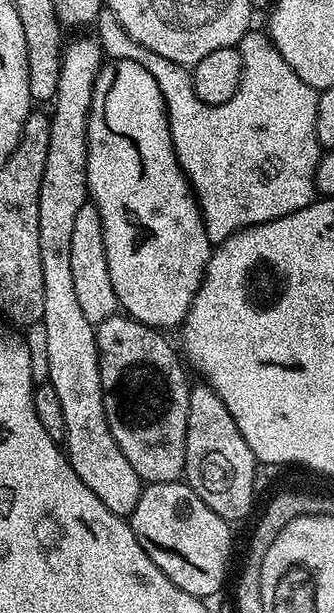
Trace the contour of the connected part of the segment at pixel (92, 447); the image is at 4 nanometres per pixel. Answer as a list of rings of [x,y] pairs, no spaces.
[[[94,36],[74,38],[71,42],[69,39],[62,51],[60,84],[49,111],[48,160],[44,160],[38,193],[40,269],[44,271],[44,316],[40,329],[46,333],[45,377],[52,388],[56,388],[60,408],[64,411],[64,453],[76,476],[80,476],[80,480],[84,480],[84,484],[104,500],[108,512],[128,516],[140,500],[144,483],[136,468],[128,464],[128,456],[120,452],[120,444],[116,444],[108,428],[98,367],[96,326],[80,309],[70,263],[70,248],[79,229],[78,213],[88,202],[86,133],[94,81],[103,61],[102,46]]]

